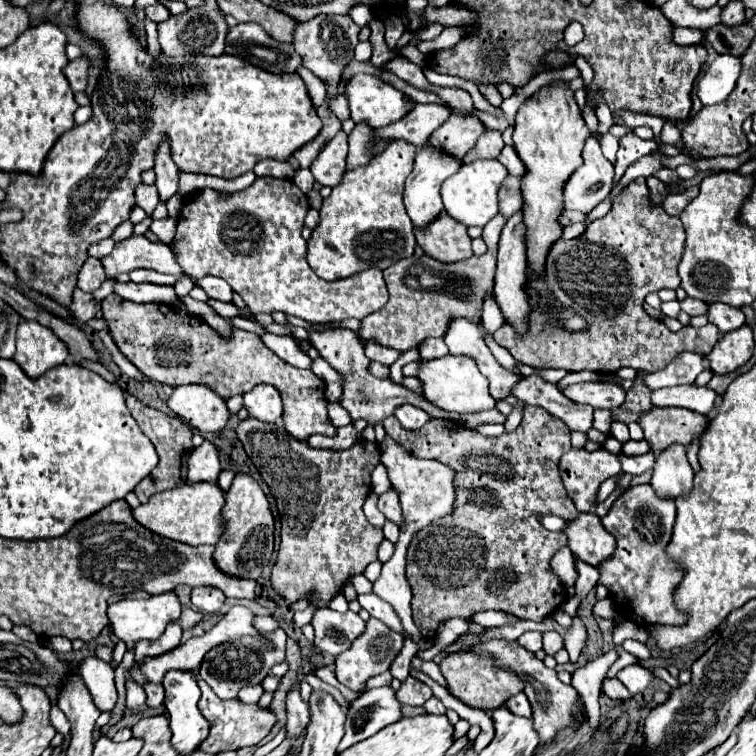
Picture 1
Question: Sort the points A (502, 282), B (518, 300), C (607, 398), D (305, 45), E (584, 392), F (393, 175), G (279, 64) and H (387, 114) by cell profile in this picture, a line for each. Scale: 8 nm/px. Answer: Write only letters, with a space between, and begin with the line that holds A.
A B
C E
D
F
G
H

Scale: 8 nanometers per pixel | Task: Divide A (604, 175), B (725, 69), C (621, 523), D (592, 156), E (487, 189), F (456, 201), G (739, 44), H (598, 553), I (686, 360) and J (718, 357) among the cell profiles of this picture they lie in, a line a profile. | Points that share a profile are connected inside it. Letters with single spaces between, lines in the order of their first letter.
A D
B
C
E F
G
H
I
J

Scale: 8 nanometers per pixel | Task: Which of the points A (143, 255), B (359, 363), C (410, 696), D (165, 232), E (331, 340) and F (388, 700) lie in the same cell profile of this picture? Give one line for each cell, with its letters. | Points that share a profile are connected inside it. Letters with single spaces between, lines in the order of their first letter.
A
B E
C
D
F

